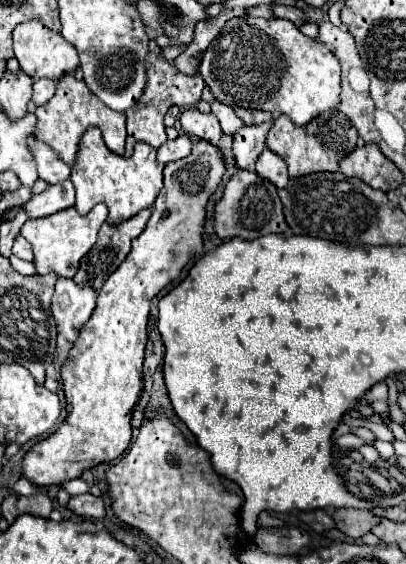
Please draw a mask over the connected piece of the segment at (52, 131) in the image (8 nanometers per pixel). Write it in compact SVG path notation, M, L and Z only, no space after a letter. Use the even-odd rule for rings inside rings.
M71 73L63 75L57 81L55 95L47 103L37 107L35 115L37 115L37 139L43 141L45 145L49 145L57 153L57 157L63 163L67 163L69 167L73 167L73 163L77 159L77 151L79 151L79 141L81 141L83 133L89 127L99 127L101 133L103 133L105 145L113 153L123 155L125 137L127 137L127 131L125 131L125 113L119 113L119 111L113 111L113 109L105 107L105 103L101 103L101 99L97 99L85 87L85 83L77 81Z

